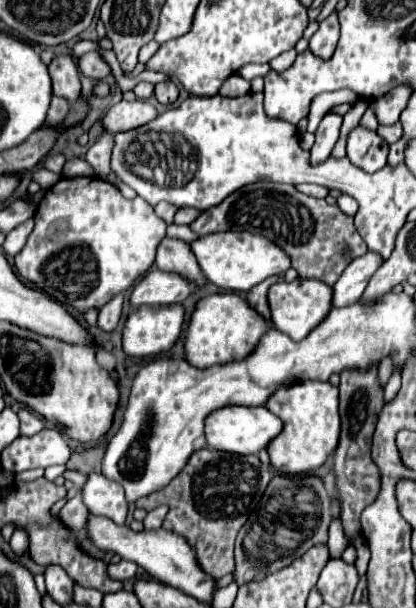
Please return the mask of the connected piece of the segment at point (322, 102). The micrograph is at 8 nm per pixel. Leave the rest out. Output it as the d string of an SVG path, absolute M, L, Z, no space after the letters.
M333 91L333 93L323 93L313 99L308 115L307 131L315 133L322 117L333 107L341 104L353 104L358 97L353 91Z

